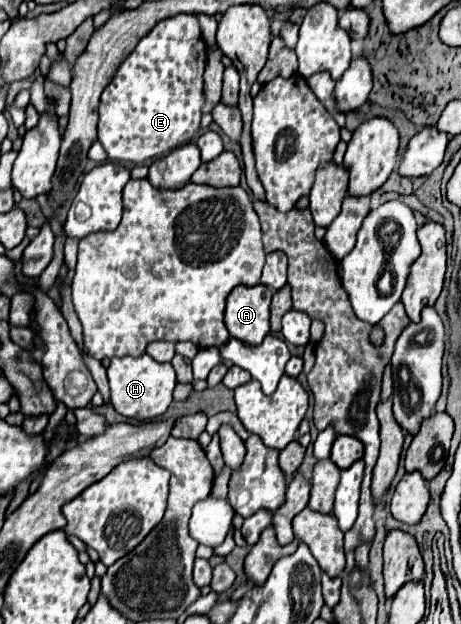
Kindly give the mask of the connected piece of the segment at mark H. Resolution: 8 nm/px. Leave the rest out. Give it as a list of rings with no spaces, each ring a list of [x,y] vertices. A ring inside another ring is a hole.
[[[148,354],[132,358],[112,358],[108,366],[108,382],[112,390],[112,406],[118,414],[136,420],[152,420],[168,410],[172,404],[172,392],[176,386],[176,374],[172,364],[160,364]]]

